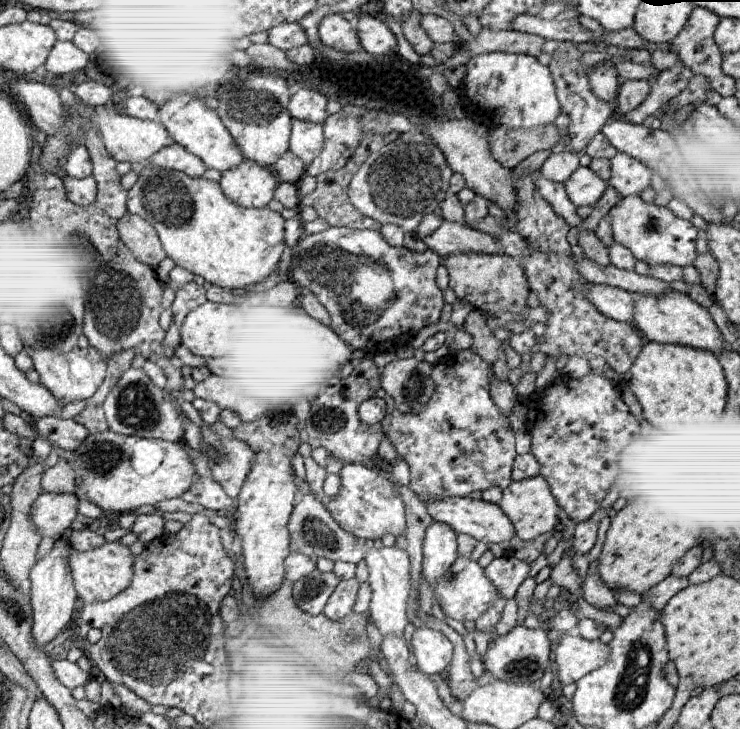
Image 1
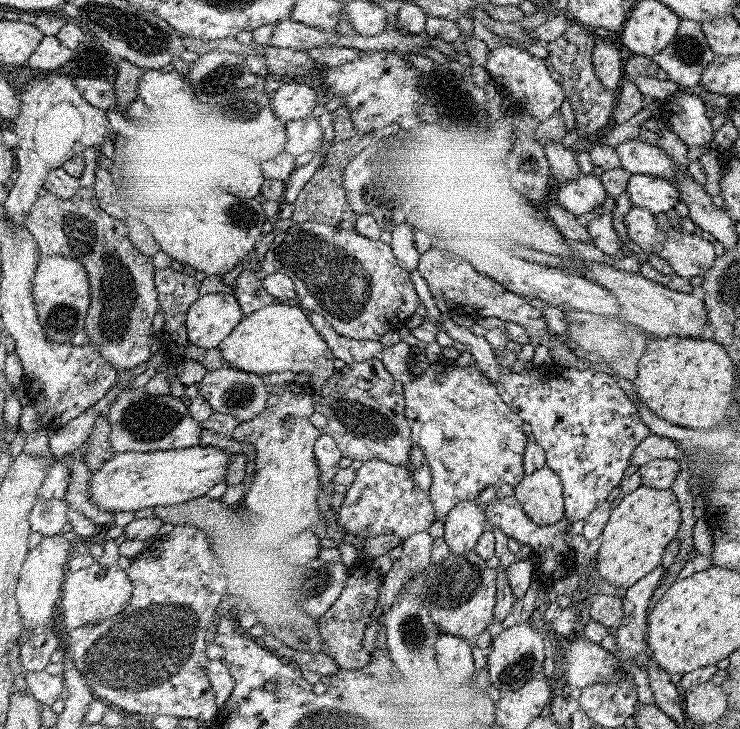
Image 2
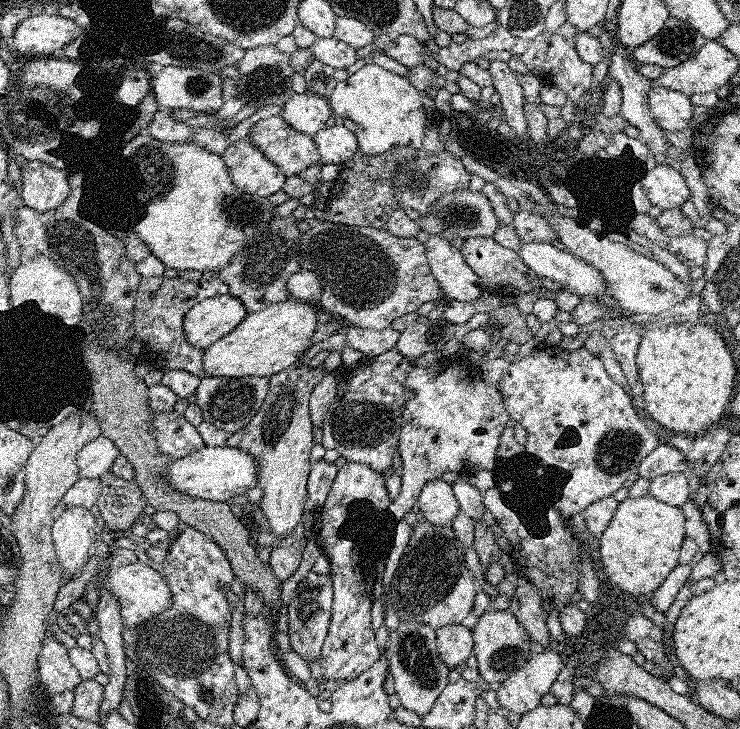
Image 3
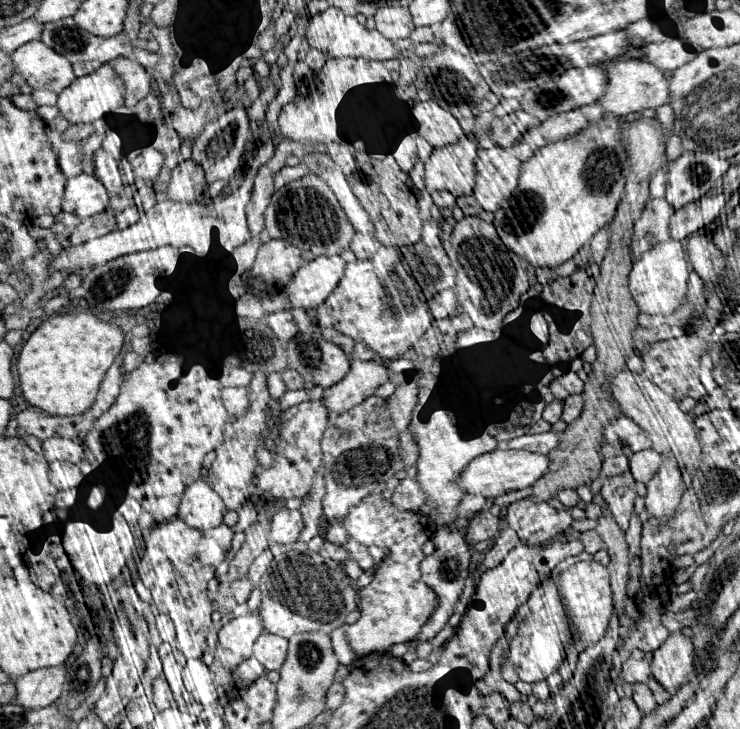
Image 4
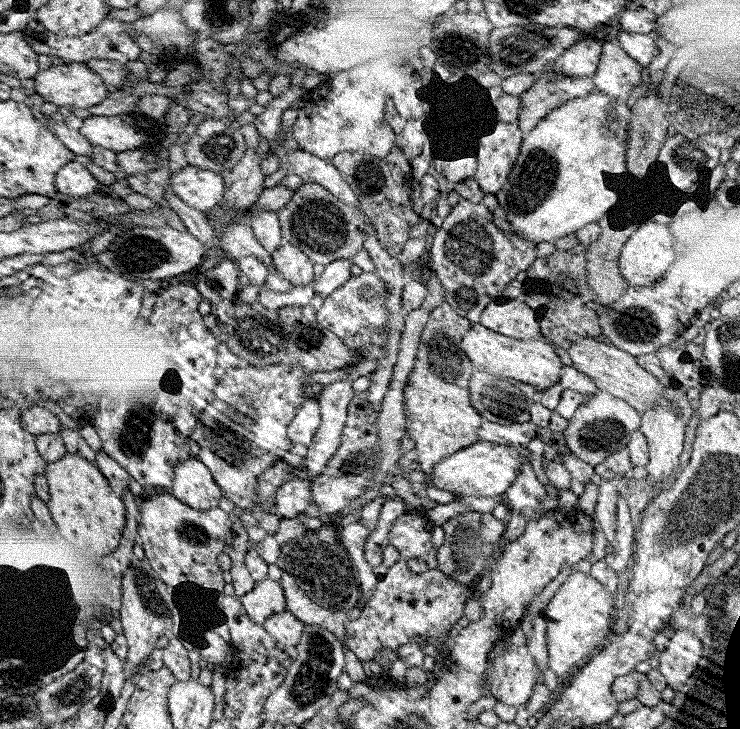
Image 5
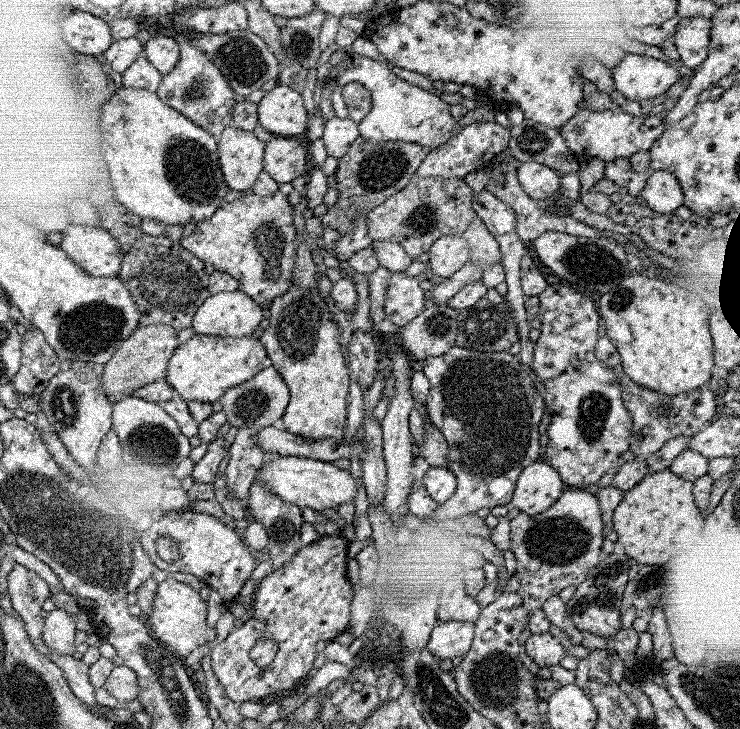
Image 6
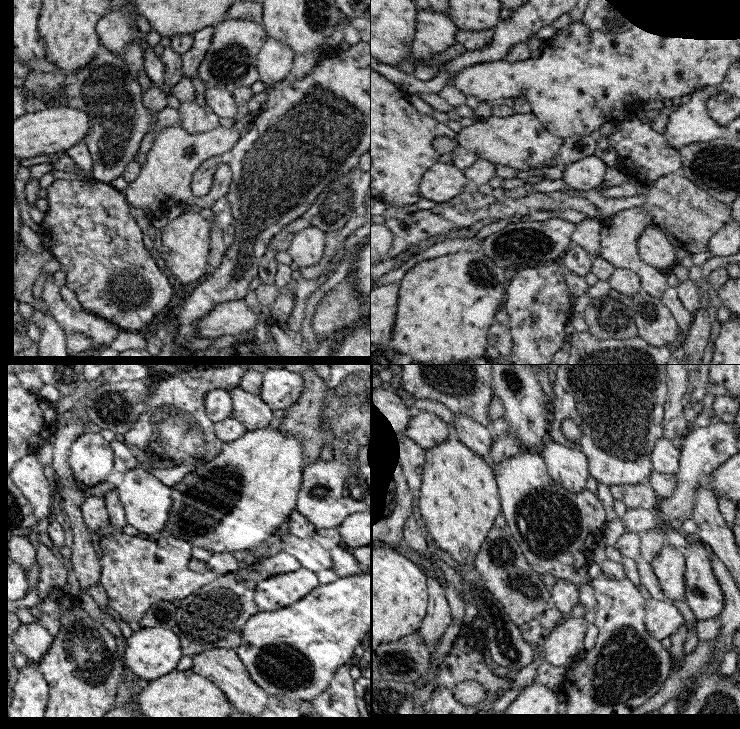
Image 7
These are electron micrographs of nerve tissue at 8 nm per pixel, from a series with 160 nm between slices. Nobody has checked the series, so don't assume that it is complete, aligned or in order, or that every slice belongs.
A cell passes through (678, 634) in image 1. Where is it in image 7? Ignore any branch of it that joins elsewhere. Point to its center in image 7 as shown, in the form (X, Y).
(377, 595)

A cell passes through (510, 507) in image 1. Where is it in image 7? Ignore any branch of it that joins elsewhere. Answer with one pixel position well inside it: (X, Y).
(567, 467)

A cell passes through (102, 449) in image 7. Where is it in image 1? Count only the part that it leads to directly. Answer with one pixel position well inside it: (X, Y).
(306, 106)

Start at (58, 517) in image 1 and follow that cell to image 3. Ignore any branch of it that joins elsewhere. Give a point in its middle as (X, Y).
(84, 493)

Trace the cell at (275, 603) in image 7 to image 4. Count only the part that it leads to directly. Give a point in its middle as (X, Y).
(657, 280)

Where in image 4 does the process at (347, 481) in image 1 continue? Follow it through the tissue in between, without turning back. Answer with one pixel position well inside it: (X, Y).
(396, 606)

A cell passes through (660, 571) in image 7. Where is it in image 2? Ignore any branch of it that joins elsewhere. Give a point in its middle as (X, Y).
(515, 657)

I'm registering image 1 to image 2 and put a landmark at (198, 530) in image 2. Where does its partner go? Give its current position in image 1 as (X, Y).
(204, 526)

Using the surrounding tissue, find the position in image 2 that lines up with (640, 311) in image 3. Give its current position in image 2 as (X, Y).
(630, 316)

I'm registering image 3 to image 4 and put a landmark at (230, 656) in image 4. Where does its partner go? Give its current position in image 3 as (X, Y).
(498, 646)

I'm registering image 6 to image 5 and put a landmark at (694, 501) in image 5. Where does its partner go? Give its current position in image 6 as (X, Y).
(50, 510)

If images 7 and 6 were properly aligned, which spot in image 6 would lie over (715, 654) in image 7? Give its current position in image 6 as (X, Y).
(405, 675)

